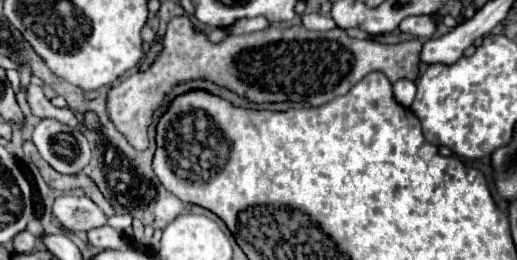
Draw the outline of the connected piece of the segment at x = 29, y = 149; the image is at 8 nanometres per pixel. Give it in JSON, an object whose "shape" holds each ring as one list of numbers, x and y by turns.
{"shape":[[25,141,25,143,23,143,23,151,25,151,25,155,29,155,31,161,39,167,39,171,41,171,45,183,47,183,51,189,59,189,59,191,83,189,85,195,87,195,107,217,115,215,115,211,113,211,113,207,109,205,109,201,101,195,101,191,97,189,97,185,95,185,85,173,79,173,79,175,61,175,61,173,57,173,55,169,51,169,51,167,41,159,41,155,37,153,37,149,35,149,35,145,33,145,31,141]]}

